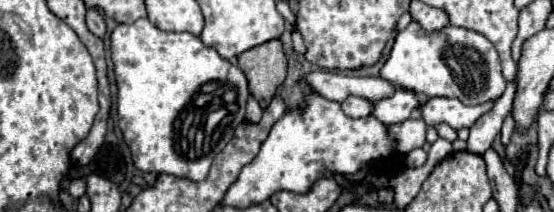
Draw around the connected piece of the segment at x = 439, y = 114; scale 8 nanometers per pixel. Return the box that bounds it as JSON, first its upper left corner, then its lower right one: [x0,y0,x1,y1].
[423,98,493,128]

